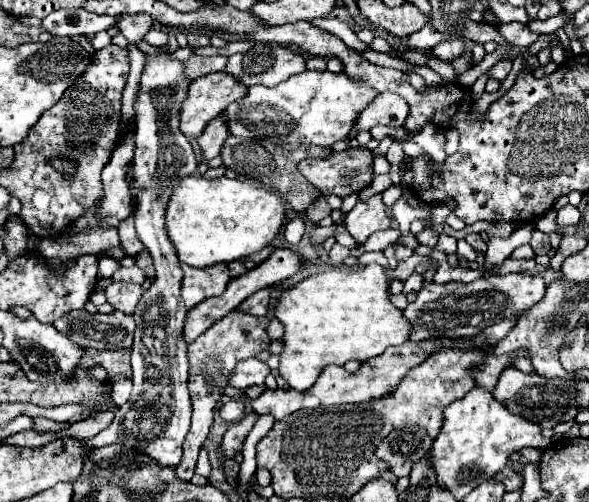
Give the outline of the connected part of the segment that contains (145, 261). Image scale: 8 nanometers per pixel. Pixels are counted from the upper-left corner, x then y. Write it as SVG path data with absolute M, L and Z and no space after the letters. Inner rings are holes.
M144 249L144 251L140 251L134 259L136 259L136 267L140 267L140 269L144 271L146 279L152 281L152 279L154 279L154 265L152 265L152 257L150 257L150 253Z

